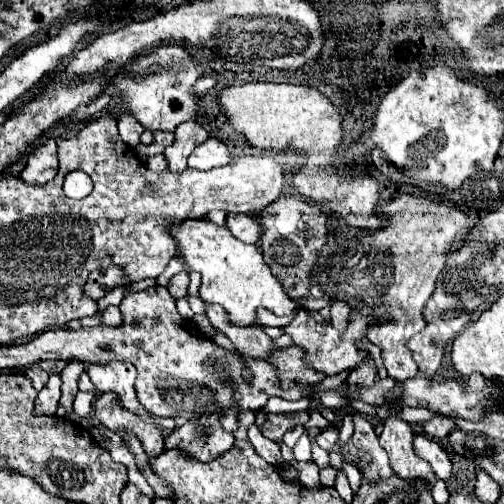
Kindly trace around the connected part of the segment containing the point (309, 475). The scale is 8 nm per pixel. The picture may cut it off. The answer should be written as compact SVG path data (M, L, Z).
M291 462L293 468L299 470L299 484L305 488L321 488L321 480L319 480L319 468L315 462Z

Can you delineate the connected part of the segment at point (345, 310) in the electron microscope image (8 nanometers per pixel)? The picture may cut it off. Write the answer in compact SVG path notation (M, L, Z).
M333 302L331 322L335 324L335 328L339 328L339 330L347 328L347 318L349 318L349 306L345 302Z

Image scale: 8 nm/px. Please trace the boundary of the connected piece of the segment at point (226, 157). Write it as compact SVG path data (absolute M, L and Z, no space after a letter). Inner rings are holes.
M209 138L207 142L199 144L189 156L189 168L195 170L211 170L217 166L225 166L229 162L231 162L231 154L227 146L217 138Z

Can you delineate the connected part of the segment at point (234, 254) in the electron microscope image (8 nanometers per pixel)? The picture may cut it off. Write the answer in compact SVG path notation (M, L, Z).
M185 220L171 226L179 254L189 270L199 270L203 276L199 296L203 302L221 304L235 326L249 326L257 320L257 310L265 308L275 316L289 316L297 304L285 294L277 276L271 274L263 254L253 244L245 244L231 236L227 226L217 226L211 220Z

